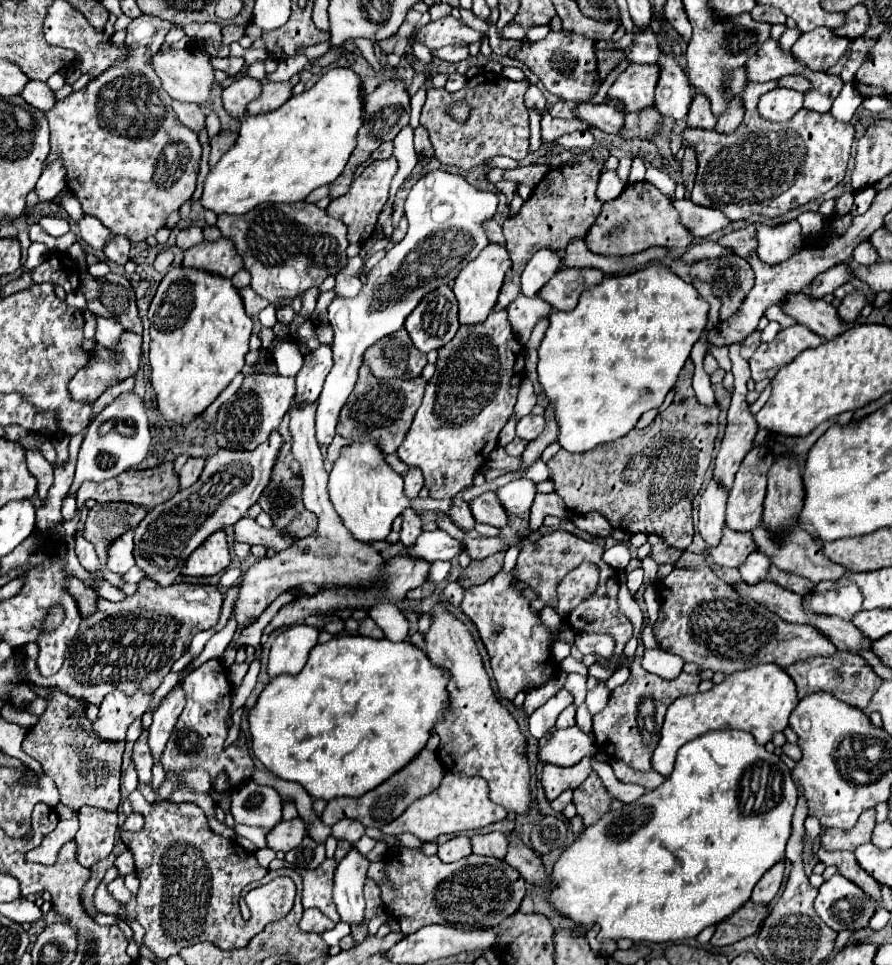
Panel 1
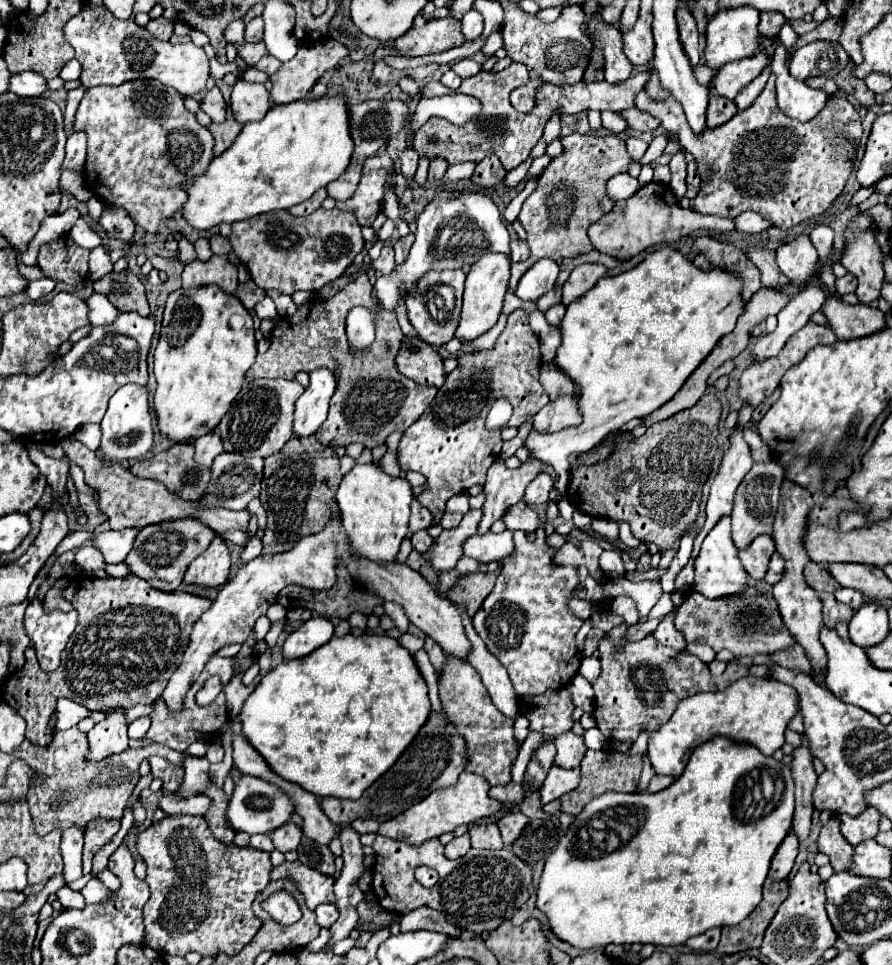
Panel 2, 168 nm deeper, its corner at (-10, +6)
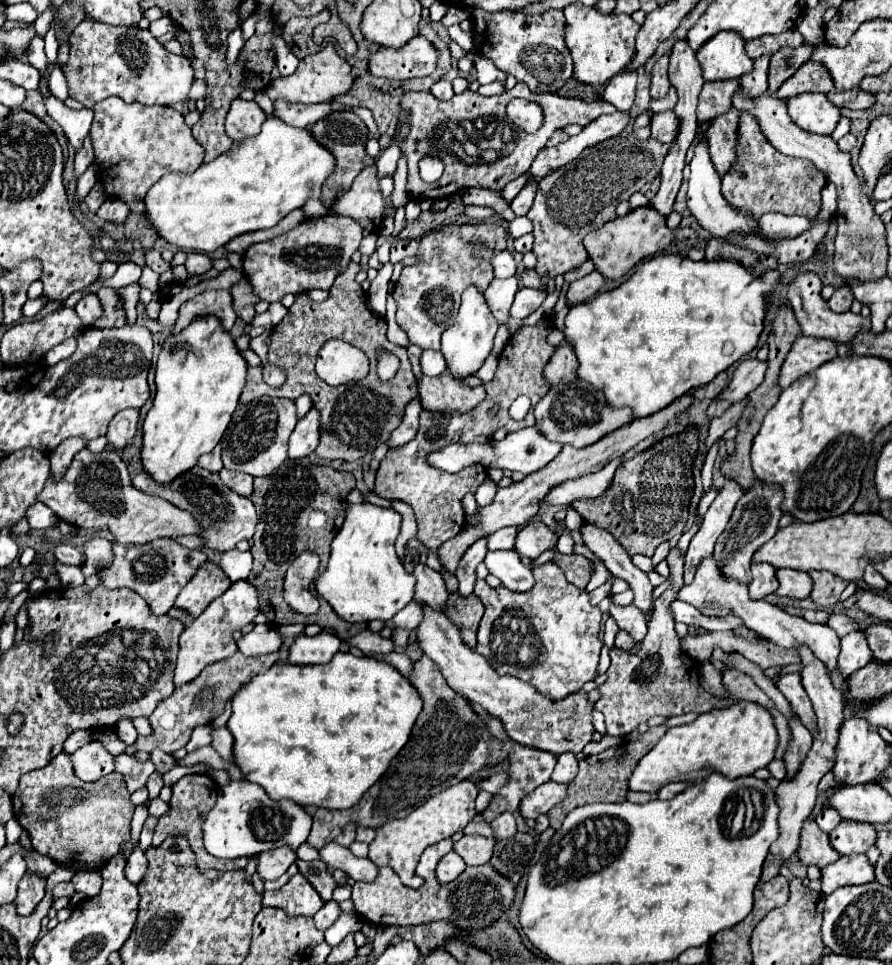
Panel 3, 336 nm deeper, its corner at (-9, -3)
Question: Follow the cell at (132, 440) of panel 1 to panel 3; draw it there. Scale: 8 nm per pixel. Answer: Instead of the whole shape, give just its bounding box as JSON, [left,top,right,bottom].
[107,410,139,452]

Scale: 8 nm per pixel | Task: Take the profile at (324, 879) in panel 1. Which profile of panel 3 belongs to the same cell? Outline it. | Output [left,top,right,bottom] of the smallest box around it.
[263,874,323,916]

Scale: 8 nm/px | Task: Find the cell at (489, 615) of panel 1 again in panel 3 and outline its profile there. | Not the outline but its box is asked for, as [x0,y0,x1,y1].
[473,562,603,700]

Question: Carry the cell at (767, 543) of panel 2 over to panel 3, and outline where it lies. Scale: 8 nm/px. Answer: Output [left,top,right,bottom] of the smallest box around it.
[749,562,777,600]

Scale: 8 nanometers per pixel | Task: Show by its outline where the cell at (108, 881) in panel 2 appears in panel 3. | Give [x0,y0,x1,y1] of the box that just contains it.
[73,870,103,896]

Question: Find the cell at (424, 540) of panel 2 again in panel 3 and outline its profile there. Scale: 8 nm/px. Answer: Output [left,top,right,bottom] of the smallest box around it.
[413,560,449,610]

